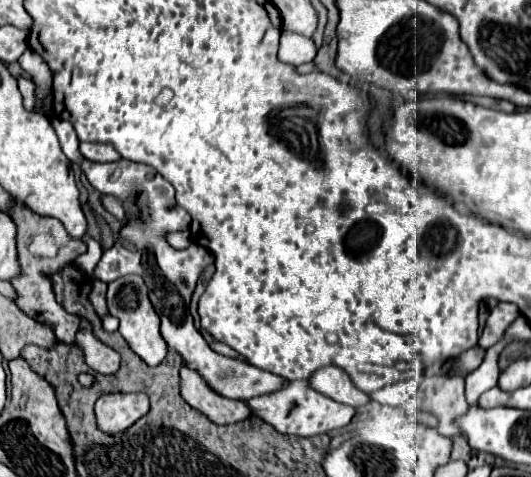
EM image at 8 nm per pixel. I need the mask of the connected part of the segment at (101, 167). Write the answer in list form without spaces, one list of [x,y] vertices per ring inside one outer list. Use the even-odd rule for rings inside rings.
[[[53,117],[51,123],[57,131],[63,153],[71,161],[81,165],[89,183],[99,193],[113,195],[115,199],[119,199],[123,203],[125,223],[123,223],[123,229],[119,235],[123,235],[125,241],[133,243],[135,251],[121,249],[121,245],[119,247],[113,245],[111,249],[107,249],[103,253],[99,265],[95,267],[95,277],[105,283],[115,281],[117,277],[123,277],[125,273],[137,273],[139,277],[143,277],[145,285],[149,287],[149,299],[151,299],[157,315],[161,317],[161,335],[167,341],[169,349],[177,351],[183,357],[185,365],[195,369],[197,373],[201,373],[205,377],[205,381],[209,383],[209,387],[215,389],[217,393],[221,393],[225,397],[251,399],[257,395],[267,395],[267,393],[275,393],[275,391],[283,389],[287,385],[285,377],[279,377],[275,373],[263,371],[249,363],[241,363],[241,361],[215,353],[207,345],[203,335],[193,327],[193,317],[189,315],[189,301],[195,291],[199,275],[203,273],[203,269],[209,263],[213,263],[213,255],[203,247],[187,247],[183,251],[177,251],[167,243],[165,237],[169,233],[188,230],[189,223],[191,223],[189,213],[185,209],[181,209],[173,197],[175,195],[173,185],[165,177],[159,177],[159,173],[155,173],[155,169],[151,169],[149,165],[139,165],[135,161],[127,161],[127,159],[119,159],[113,163],[87,161],[79,153],[77,133],[75,133],[73,125],[59,117]]]

